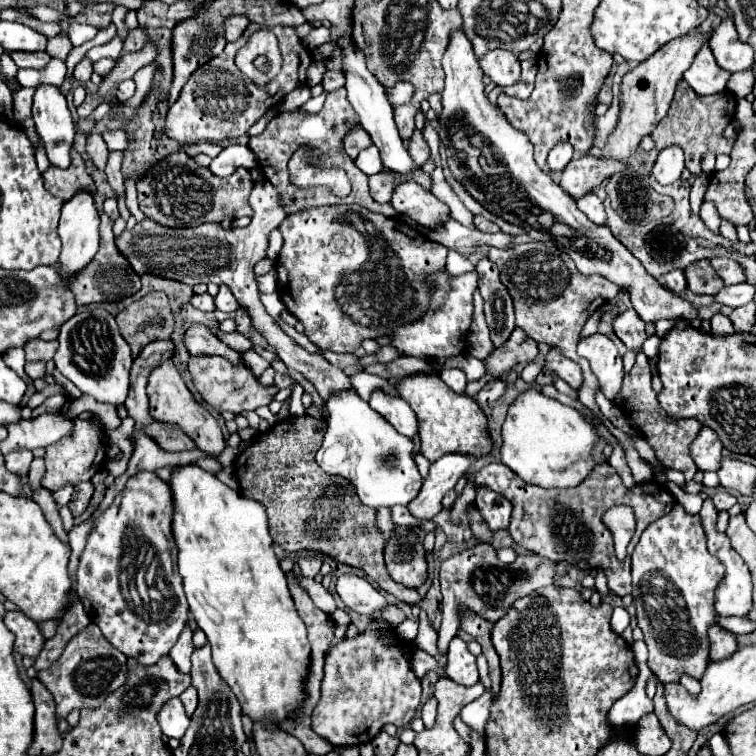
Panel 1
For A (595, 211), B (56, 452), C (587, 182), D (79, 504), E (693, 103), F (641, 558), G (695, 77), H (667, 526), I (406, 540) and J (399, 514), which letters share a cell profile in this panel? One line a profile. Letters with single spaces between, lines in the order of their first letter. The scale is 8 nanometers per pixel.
A
B
C
D
E
F H
G
I
J

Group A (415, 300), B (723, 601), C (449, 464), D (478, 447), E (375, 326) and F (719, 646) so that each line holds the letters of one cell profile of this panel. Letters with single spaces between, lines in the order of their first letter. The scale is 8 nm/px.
A E
B
C
D
F

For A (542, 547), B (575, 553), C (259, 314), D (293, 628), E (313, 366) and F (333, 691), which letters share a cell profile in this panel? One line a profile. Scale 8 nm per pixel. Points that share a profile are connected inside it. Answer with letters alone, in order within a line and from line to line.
A B
C E
D
F

